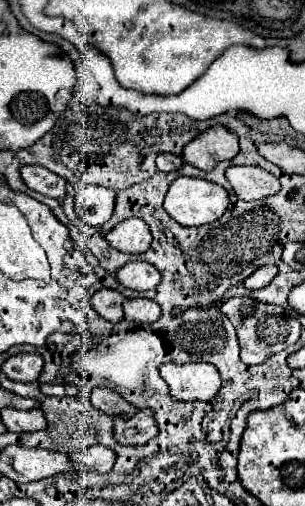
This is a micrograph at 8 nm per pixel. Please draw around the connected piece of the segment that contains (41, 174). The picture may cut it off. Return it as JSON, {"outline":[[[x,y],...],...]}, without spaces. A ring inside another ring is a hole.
{"outline":[[[23,166],[21,178],[31,190],[41,192],[43,196],[57,198],[57,200],[63,200],[65,196],[65,190],[67,190],[65,178],[53,174],[51,170],[45,170],[43,166]]]}

